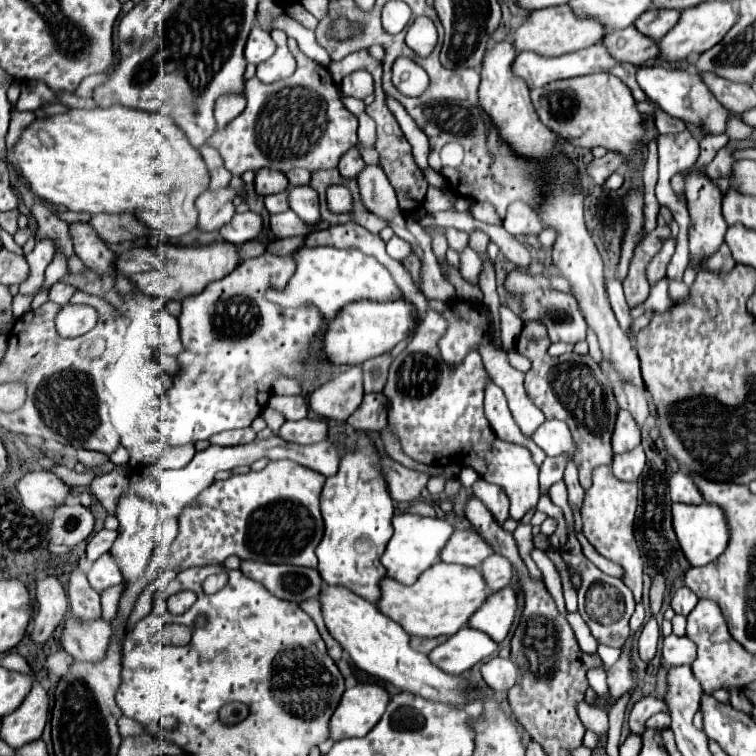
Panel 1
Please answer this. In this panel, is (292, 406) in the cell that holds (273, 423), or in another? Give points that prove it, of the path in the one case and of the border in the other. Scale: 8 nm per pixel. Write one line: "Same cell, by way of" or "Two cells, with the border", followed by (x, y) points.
Two cells, with the border (268, 406), (278, 411), (278, 413), (281, 413), (287, 420)

